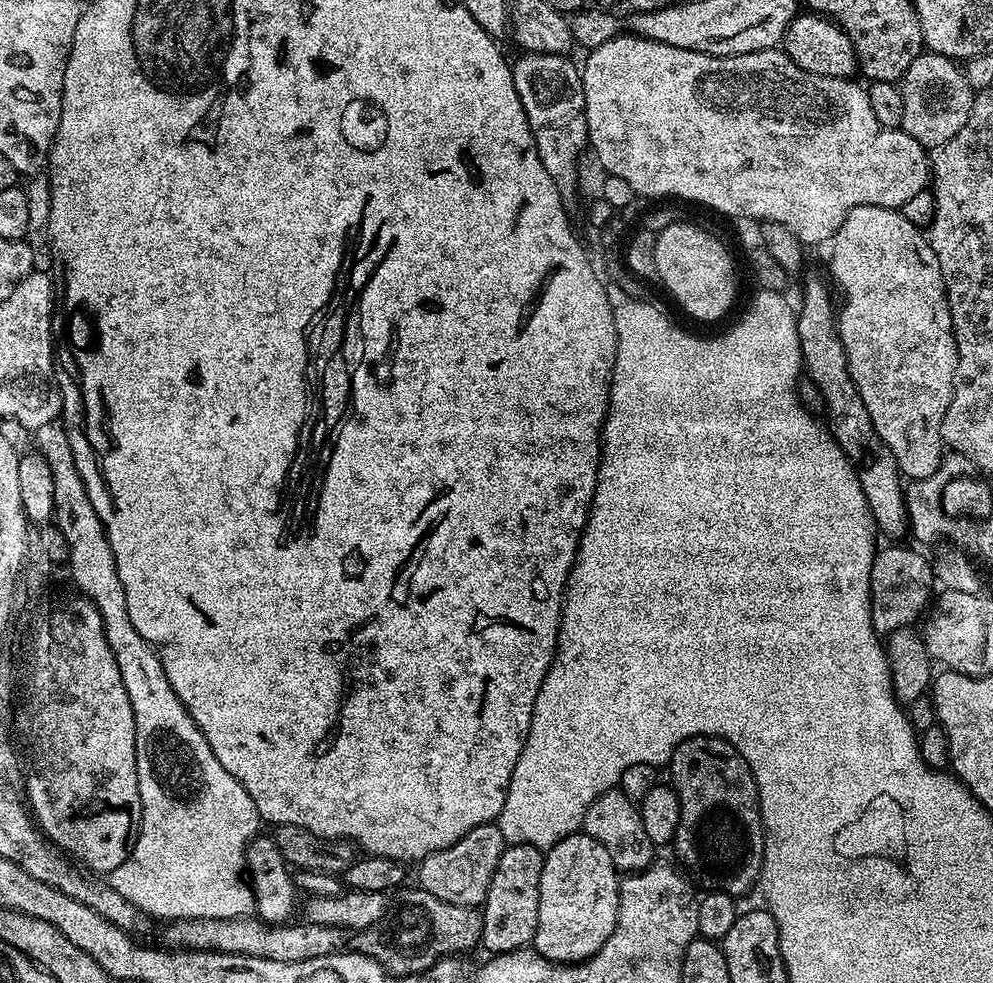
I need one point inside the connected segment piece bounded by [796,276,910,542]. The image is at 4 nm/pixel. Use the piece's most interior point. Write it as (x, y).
(824, 360)

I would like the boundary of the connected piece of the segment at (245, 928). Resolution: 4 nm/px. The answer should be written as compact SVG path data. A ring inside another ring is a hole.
M257 917L238 919L204 919L185 925L186 940L193 949L212 949L234 953L239 956L266 958L274 962L298 962L306 958L328 956L339 951L345 944L345 931L341 928L318 926L307 922L290 922L283 925L270 925Z

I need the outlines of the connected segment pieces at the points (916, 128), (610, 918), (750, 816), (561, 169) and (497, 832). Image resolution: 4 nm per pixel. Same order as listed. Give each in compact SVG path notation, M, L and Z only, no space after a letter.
M927 50L921 52L918 58L914 58L914 62L910 62L898 87L902 94L902 131L910 134L910 138L914 138L925 150L939 150L946 142L950 142L950 138L954 138L954 134L958 134L958 130L962 130L962 126L966 126L972 109L974 89L968 81L967 71L952 57Z
M583 830L574 832L571 836L563 836L553 848L547 849L542 866L535 951L558 964L575 964L581 960L589 960L614 930L620 909L621 883L621 877L610 854L606 854L606 846L602 846L602 842L590 838Z
M691 736L674 750L671 768L670 784L680 797L680 821L674 841L679 867L697 885L700 883L701 889L739 897L739 892L759 881L760 867L764 864L760 795L750 766L724 740L716 736Z
M524 52L512 64L514 90L518 90L518 98L524 107L526 118L530 122L530 130L534 134L534 142L538 150L538 158L542 166L546 166L546 174L554 178L554 186L558 186L560 201L565 206L572 206L576 200L576 183L580 180L580 172L576 167L580 164L580 155L589 147L588 123L584 113L584 81L579 67L571 64L568 56L546 54L545 52Z
M499 823L474 826L474 830L467 832L458 842L454 842L448 848L431 852L419 861L419 887L447 904L479 909L488 896L494 870L505 847L506 841Z

